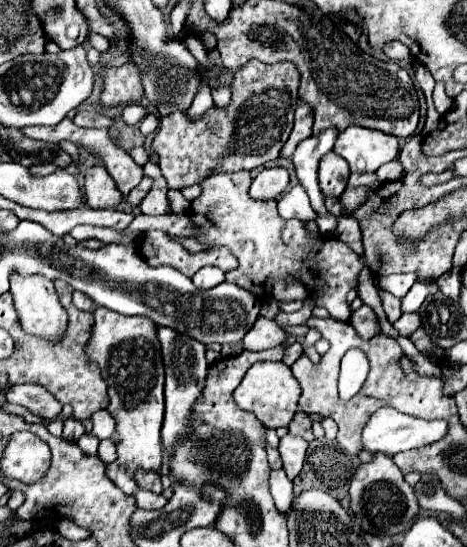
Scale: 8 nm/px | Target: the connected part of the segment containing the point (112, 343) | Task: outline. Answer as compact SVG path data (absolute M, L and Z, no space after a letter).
M96 307L94 327L86 343L86 357L94 361L108 383L108 413L116 419L118 457L106 467L106 477L126 495L138 491L134 475L138 469L160 471L162 465L162 417L164 417L164 365L156 325L148 317L128 317Z

